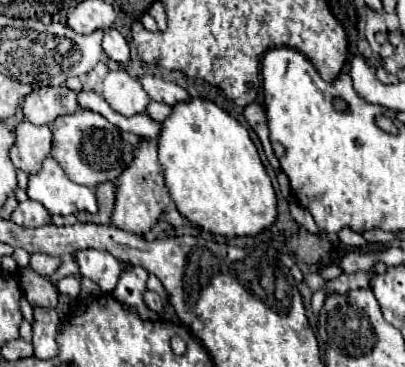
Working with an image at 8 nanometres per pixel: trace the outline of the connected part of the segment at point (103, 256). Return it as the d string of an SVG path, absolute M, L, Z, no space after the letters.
M79 249L73 253L73 257L79 265L81 277L95 281L103 293L111 293L115 289L123 273L123 265L111 253L97 249Z

